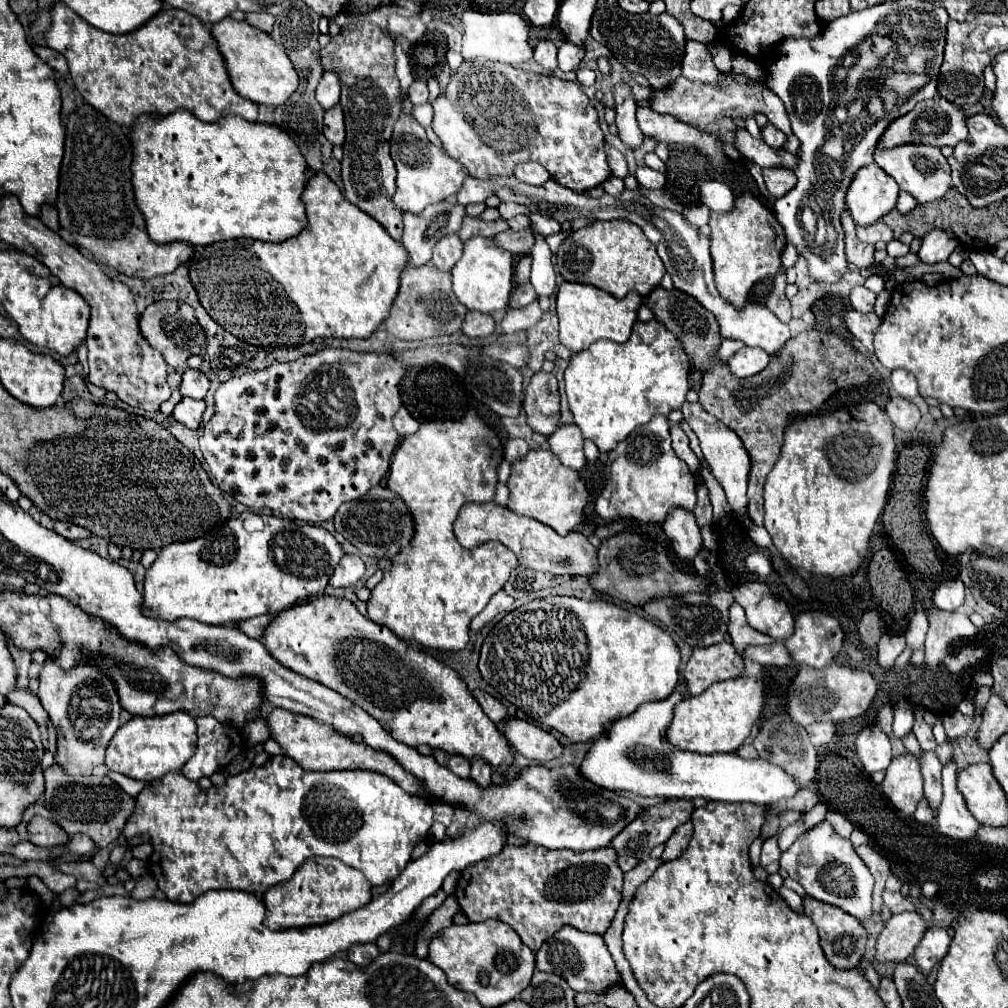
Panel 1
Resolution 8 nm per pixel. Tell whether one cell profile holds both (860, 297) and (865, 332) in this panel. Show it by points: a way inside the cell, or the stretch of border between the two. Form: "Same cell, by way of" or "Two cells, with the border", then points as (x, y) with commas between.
Two cells, with the border (851, 308), (856, 309), (856, 311), (861, 311), (862, 313), (873, 312)

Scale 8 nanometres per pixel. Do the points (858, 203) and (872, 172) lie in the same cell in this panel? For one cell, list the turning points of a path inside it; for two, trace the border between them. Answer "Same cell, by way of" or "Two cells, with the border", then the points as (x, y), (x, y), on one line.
Same cell, by way of (866, 197)

